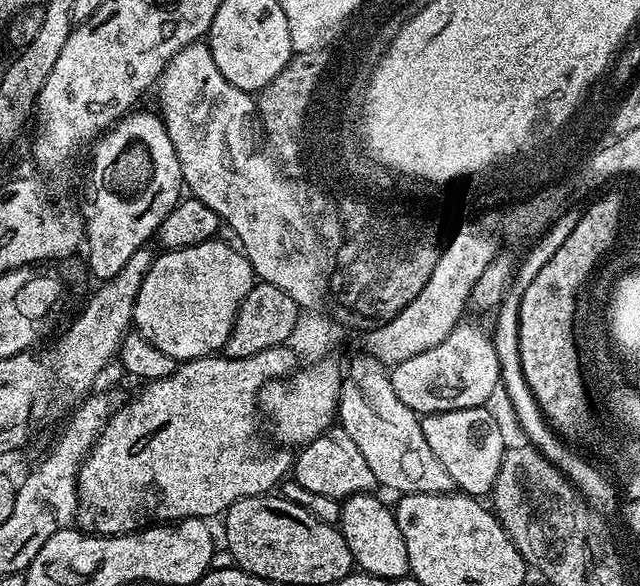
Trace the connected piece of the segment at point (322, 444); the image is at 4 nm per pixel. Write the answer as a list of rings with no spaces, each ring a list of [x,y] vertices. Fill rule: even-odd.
[[[339,424],[324,431],[312,442],[299,447],[294,458],[294,480],[310,492],[319,492],[321,496],[330,496],[341,500],[351,494],[367,494],[377,489],[378,483],[374,472],[370,472],[358,444],[346,436]]]

